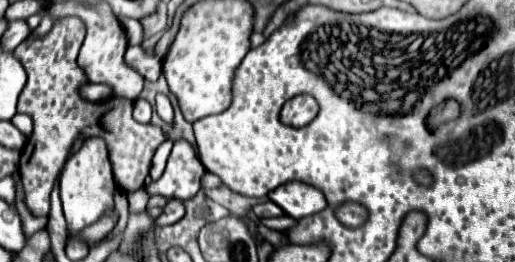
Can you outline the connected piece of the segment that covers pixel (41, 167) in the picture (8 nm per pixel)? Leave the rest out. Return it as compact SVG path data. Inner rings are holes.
M58 20L48 34L28 36L16 48L16 58L22 62L28 74L28 82L20 94L18 108L34 120L34 132L28 138L20 156L24 202L34 216L50 214L52 188L78 138L88 140L100 136L106 142L114 180L118 188L126 192L134 192L136 188L144 186L152 166L152 156L156 148L164 142L164 134L158 126L140 124L132 118L134 100L108 98L104 102L88 102L80 96L80 88L88 84L88 78L76 60L84 36L84 30L76 30L76 26L64 26L64 20ZM92 126L96 128L94 136L90 136L90 130L94 130Z

